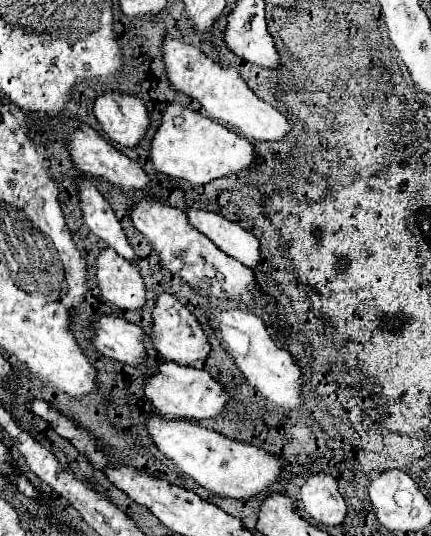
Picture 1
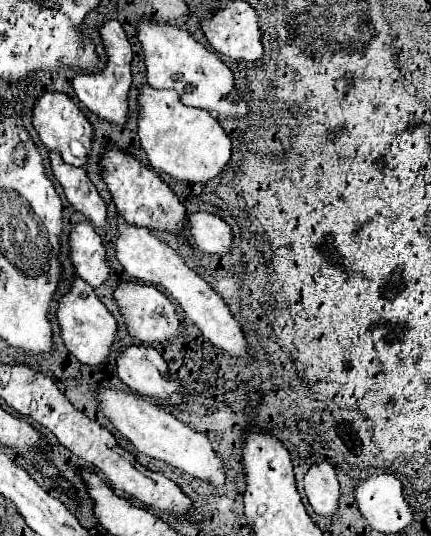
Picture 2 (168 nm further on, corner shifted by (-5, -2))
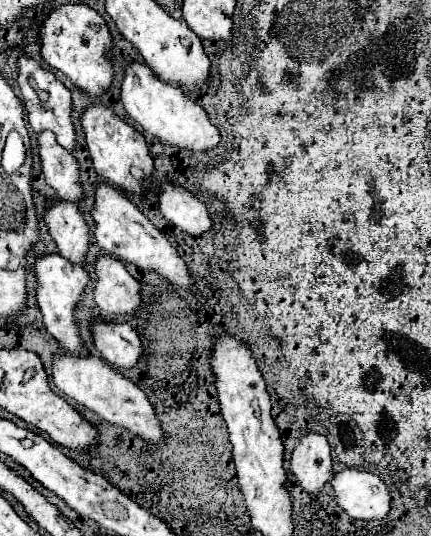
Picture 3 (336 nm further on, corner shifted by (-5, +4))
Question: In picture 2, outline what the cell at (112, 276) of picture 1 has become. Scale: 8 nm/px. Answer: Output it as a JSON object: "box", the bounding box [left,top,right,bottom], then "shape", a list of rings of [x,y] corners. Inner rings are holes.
{"box":[70,223,110,289],"shape":[[[78,223],[70,233],[70,257],[80,279],[94,289],[110,277],[106,247],[90,223]]]}

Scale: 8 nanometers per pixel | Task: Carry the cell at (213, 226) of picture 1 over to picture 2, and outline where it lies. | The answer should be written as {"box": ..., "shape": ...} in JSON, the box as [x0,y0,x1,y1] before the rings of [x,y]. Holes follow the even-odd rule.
{"box":[190,213,232,255],"shape":[[[212,213],[190,215],[190,231],[196,247],[210,255],[228,255],[232,251],[232,227]]]}

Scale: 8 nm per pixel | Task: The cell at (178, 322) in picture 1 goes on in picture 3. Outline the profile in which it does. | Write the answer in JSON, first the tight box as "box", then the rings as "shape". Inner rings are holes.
{"box":[94,255,140,317],"shape":[[[102,255],[94,261],[94,301],[110,317],[134,313],[140,307],[140,283],[124,269],[122,261]]]}

